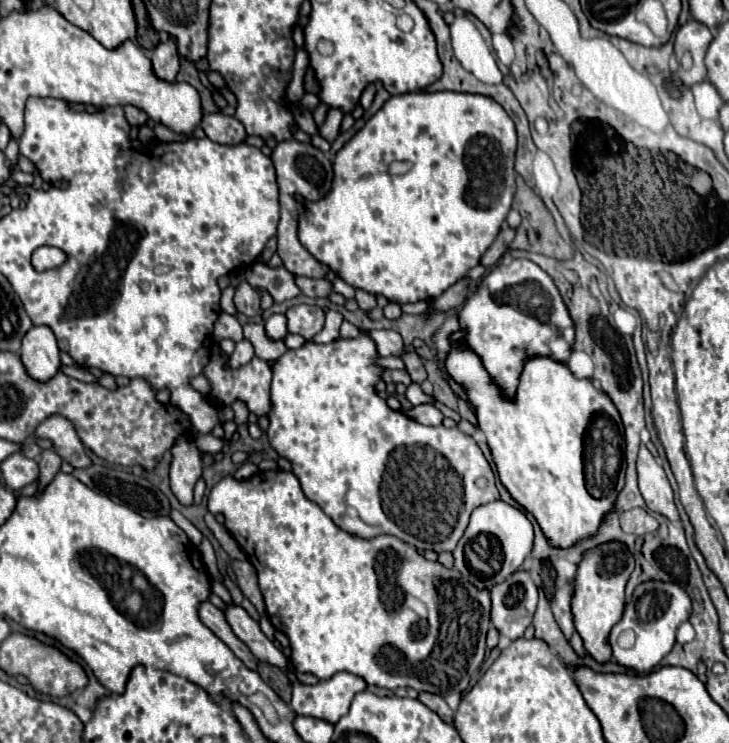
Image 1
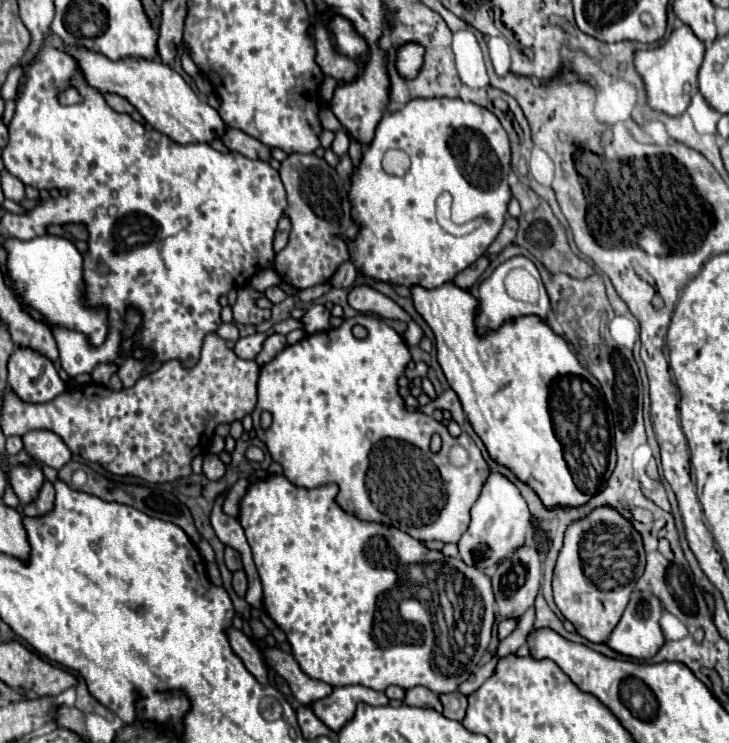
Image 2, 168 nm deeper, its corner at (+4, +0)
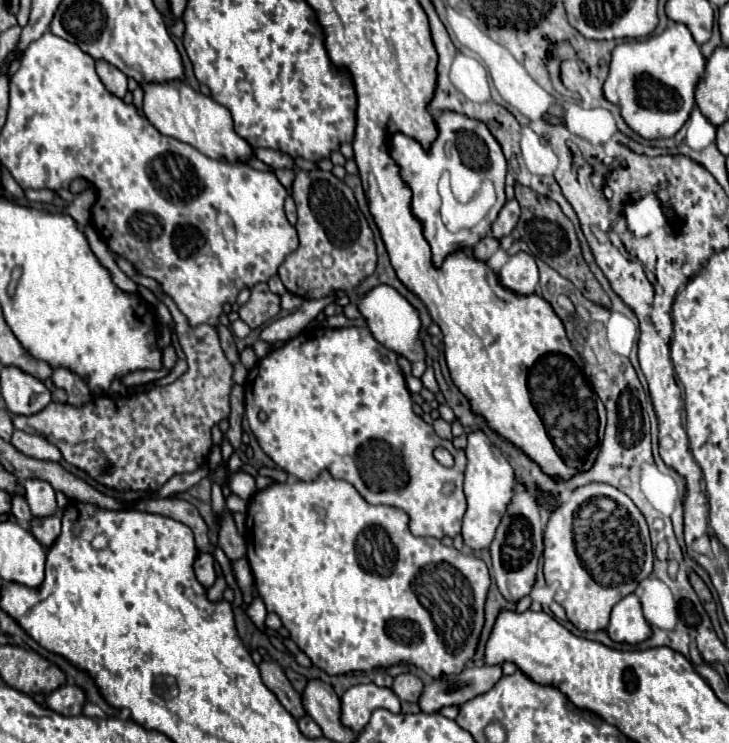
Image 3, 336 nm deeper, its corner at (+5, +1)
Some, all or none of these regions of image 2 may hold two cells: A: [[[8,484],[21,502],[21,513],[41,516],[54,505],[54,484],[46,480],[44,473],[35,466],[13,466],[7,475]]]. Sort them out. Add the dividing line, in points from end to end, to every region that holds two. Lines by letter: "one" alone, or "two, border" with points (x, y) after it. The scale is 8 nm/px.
A: two, border (45, 479), (35, 497), (21, 505)

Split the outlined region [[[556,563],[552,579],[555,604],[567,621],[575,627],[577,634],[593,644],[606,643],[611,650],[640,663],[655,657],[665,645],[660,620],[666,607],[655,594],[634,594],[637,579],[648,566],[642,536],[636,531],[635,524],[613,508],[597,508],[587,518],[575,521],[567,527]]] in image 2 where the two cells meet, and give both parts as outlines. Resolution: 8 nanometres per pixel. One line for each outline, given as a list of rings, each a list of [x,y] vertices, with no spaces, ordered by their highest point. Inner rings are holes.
[[[597,508],[587,518],[575,521],[567,527],[556,563],[552,591],[557,608],[575,627],[577,634],[593,644],[605,644],[634,594],[637,579],[648,566],[642,536],[636,531],[635,524],[613,508]]]
[[[646,592],[633,594],[617,626],[609,635],[606,642],[607,646],[627,658],[632,658],[634,661],[648,662],[665,645],[665,635],[660,624],[664,611],[666,611],[666,607],[663,605],[663,601],[655,594]]]

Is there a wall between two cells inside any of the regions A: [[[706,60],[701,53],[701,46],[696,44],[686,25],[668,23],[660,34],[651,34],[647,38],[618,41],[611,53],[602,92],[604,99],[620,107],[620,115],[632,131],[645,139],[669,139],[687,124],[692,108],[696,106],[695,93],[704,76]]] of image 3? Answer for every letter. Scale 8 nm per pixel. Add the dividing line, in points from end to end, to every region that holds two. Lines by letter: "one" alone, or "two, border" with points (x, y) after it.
A: one

